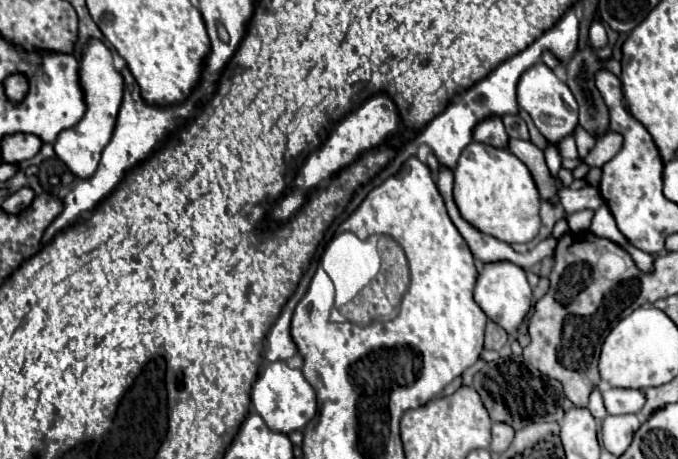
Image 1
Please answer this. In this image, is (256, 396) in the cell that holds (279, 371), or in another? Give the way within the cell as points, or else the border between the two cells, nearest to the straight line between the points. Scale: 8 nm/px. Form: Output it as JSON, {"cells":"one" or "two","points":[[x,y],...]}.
{"cells":"one","points":[[263,384]]}

